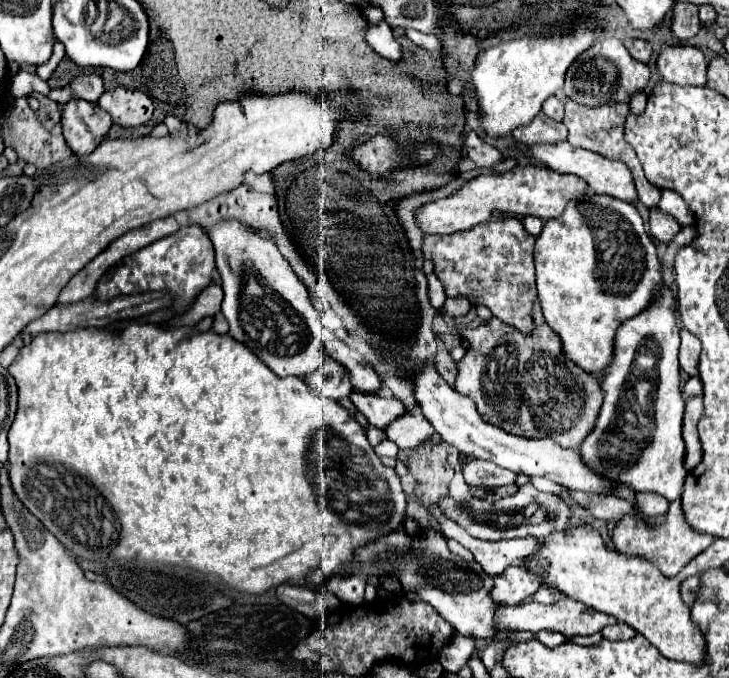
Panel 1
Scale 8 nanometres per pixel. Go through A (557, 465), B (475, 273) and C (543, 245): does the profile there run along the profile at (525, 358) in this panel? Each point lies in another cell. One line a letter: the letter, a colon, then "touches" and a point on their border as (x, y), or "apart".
A: touches (505, 429)
B: touches (517, 327)
C: touches (562, 344)

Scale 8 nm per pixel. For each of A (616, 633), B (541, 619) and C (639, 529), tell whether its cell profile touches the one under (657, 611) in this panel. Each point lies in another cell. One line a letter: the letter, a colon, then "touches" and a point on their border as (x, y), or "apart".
A: touches (629, 626)
B: touches (591, 607)
C: touches (646, 561)

